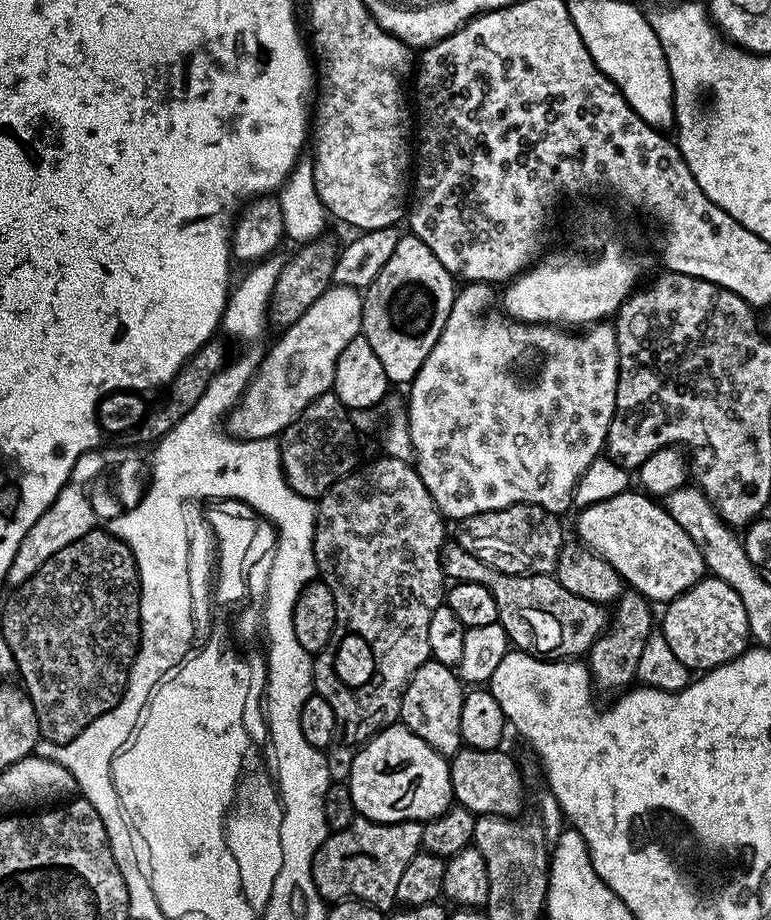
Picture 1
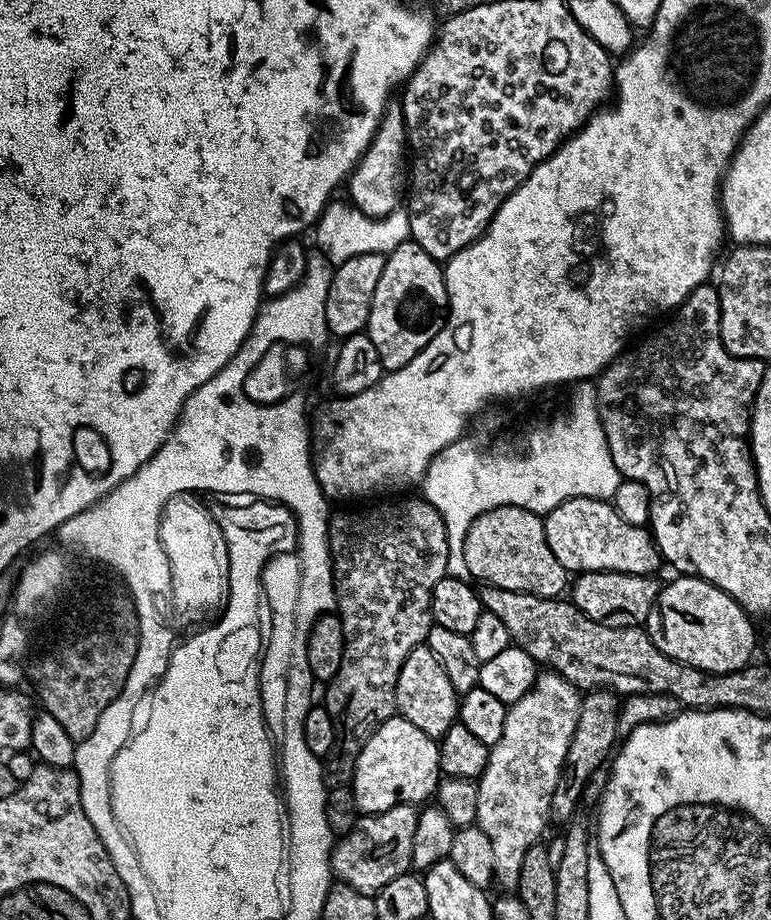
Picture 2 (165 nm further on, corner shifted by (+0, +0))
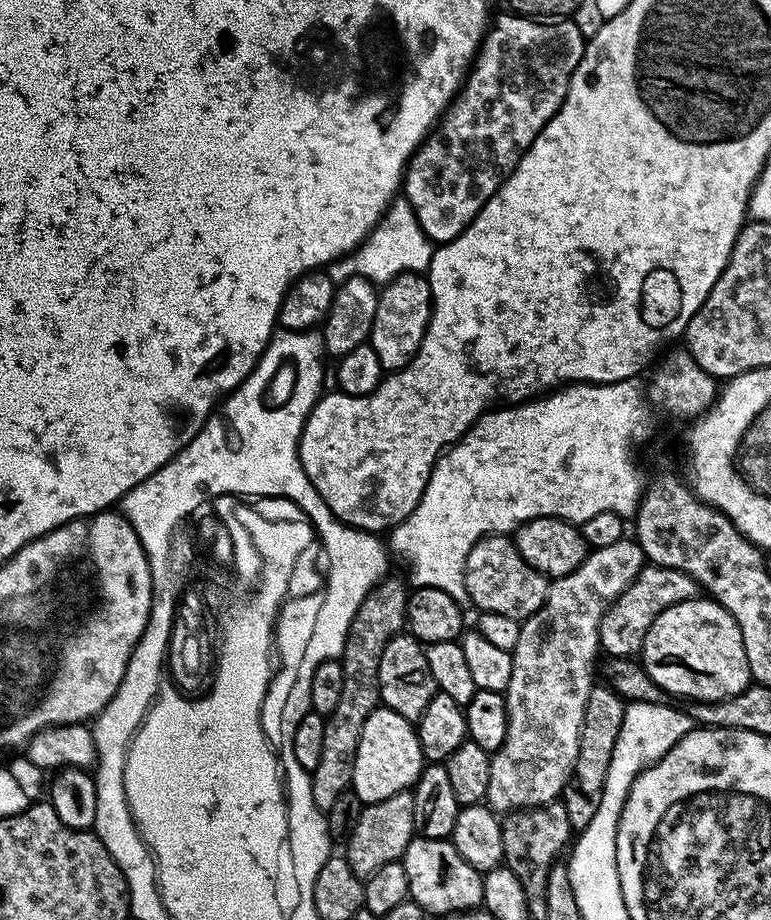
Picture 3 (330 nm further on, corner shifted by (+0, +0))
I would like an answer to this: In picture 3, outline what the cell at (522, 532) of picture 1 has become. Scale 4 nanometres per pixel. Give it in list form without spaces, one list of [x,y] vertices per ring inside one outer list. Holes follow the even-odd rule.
[[[504,534],[485,536],[484,539],[479,540],[470,550],[464,563],[464,585],[466,594],[470,594],[472,599],[472,608],[490,614],[506,614],[506,618],[514,618],[521,622],[529,620],[544,605],[544,599],[548,597],[549,583],[549,577],[534,570],[534,566],[530,566],[526,558],[518,554],[515,539]]]

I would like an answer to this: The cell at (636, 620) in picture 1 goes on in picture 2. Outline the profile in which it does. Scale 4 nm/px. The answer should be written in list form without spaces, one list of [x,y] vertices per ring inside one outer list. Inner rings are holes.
[[[594,690],[581,699],[578,726],[571,738],[570,750],[567,751],[567,758],[564,761],[564,771],[558,780],[554,794],[551,796],[551,810],[549,812],[551,825],[555,826],[556,824],[560,828],[572,822],[577,815],[576,810],[588,780],[603,764],[606,756],[611,755],[620,732],[619,705],[619,699],[610,690]]]

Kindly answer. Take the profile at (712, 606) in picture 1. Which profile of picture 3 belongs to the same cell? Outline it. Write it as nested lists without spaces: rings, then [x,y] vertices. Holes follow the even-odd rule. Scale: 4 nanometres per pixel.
[[[707,599],[678,602],[662,610],[662,614],[654,618],[654,626],[650,626],[644,639],[642,663],[646,674],[660,687],[661,693],[668,695],[669,692],[672,696],[681,696],[684,702],[713,704],[734,694],[742,694],[748,685],[753,683],[746,658],[746,646],[742,646],[742,630],[738,622],[721,604],[716,603],[715,599]]]

